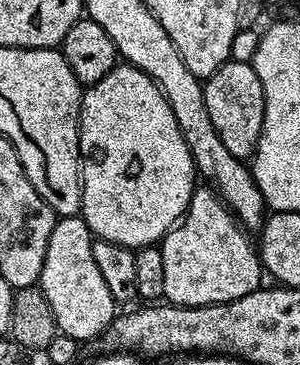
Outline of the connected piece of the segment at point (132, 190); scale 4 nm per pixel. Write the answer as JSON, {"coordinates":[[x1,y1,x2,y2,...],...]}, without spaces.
{"coordinates":[[116,65,108,74,100,77,100,81,89,84,83,90,82,108,78,114,78,157,82,164,82,209,80,214,95,239,112,241,116,245,124,245,131,249,153,247,186,214,188,201,192,197,196,186,196,172,192,161,192,153,184,141,184,133,180,133,180,125,176,125,176,117,172,113,172,105,168,105,168,101,161,89,140,69,129,65]]}

